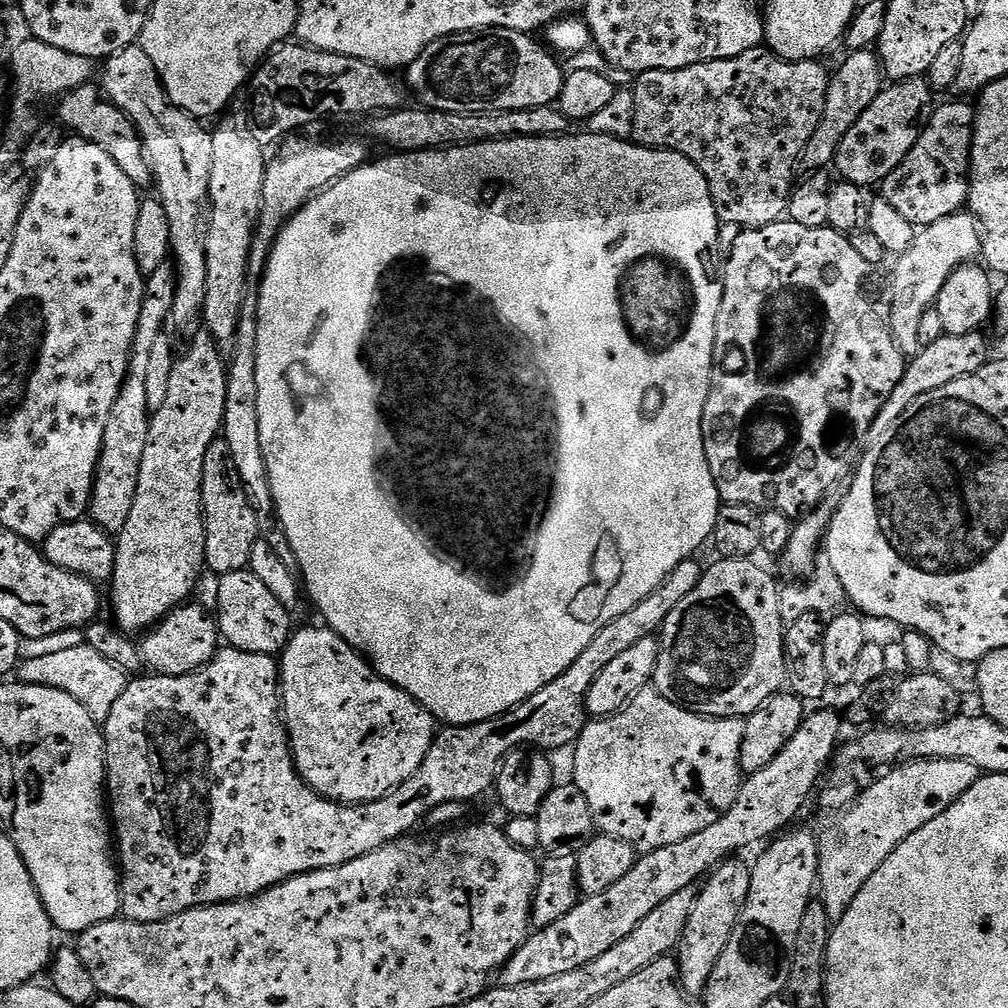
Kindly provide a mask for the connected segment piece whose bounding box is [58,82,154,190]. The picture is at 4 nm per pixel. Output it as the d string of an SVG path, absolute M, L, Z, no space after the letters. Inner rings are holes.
M89 82L81 88L75 88L59 101L59 123L79 139L94 142L94 146L102 146L102 150L106 150L106 154L110 154L110 158L118 162L118 167L126 173L126 178L130 178L130 182L136 184L137 189L151 189L154 184L151 166L148 164L144 143L140 140L134 122L120 107L107 99L97 85L96 88L94 85L95 83Z

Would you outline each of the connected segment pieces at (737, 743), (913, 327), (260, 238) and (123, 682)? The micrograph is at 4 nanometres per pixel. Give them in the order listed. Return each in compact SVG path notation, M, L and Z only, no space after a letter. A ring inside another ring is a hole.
M649 686L635 696L621 712L615 712L612 716L589 719L585 724L582 734L577 738L572 752L572 776L571 779L586 794L586 802L590 802L590 814L594 814L594 826L601 836L613 836L630 842L633 848L644 852L653 852L655 848L662 846L674 846L674 842L682 842L682 838L690 838L690 834L698 834L698 830L706 830L710 822L718 822L722 814L734 806L738 798L738 790L742 783L740 770L740 751L742 750L742 738L744 737L744 720L740 718L721 718L719 716L699 716L689 708L670 702L655 687Z
M961 210L929 228L919 229L912 245L895 257L896 265L890 271L890 330L898 350L906 358L920 353L918 322L922 314L935 305L946 278L961 264L971 264L980 256L980 234L976 217Z
M304 140L301 144L283 145L284 153L277 160L268 160L266 182L262 182L262 210L258 218L258 226L254 234L254 242L250 248L250 266L248 275L260 278L268 265L268 256L276 239L285 224L291 220L303 204L307 204L313 196L324 191L329 184L339 180L347 172L369 163L368 148L360 140L336 140L327 144L324 140Z
M75 648L74 650L62 650L58 654L49 654L43 658L21 659L14 669L14 676L21 684L41 684L62 690L70 694L97 720L103 722L114 710L114 702L118 702L122 690L126 690L130 679L129 673L123 672L110 658L102 658L98 650L89 648Z

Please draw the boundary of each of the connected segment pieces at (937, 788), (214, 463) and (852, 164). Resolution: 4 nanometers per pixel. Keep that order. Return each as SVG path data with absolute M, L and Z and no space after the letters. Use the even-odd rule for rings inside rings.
M917 758L897 763L885 772L888 773L878 777L865 792L863 789L857 795L841 815L845 816L825 836L819 837L820 868L816 872L818 900L826 906L826 914L833 922L840 920L842 914L846 914L850 902L858 898L862 886L870 882L874 870L878 870L878 866L882 866L882 862L886 862L886 858L890 858L890 854L894 854L894 850L898 850L898 846L902 846L902 842L906 842L910 834L922 830L926 822L934 822L938 814L942 814L951 804L958 802L962 794L969 792L970 786L974 786L974 782L982 775L980 768L974 766L974 762L962 762L962 758L934 758L933 760Z
M223 438L210 442L210 450L206 450L206 462L202 462L202 506L206 530L204 563L207 571L216 572L217 577L245 571L250 562L250 550L254 550L254 542L261 539L260 527L242 478L238 478L238 466L234 466L230 446Z
M924 78L889 83L878 94L878 98L870 102L862 118L854 122L850 134L842 138L834 161L834 168L840 171L839 179L861 186L876 186L885 180L894 166L898 166L898 162L902 162L902 158L910 154L925 123L932 117L932 96L934 97L934 89Z

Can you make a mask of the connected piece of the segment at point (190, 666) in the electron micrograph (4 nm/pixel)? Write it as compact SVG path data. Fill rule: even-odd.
M185 602L169 612L156 627L149 628L143 639L139 641L140 653L144 656L145 665L153 673L161 676L190 674L209 664L220 651L222 637L215 615L209 609L207 612L202 605L192 603Z

